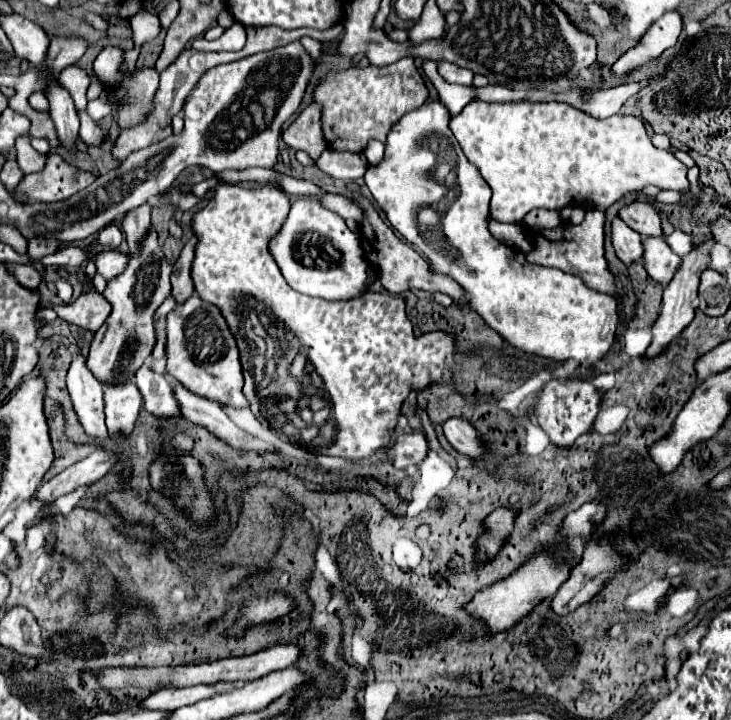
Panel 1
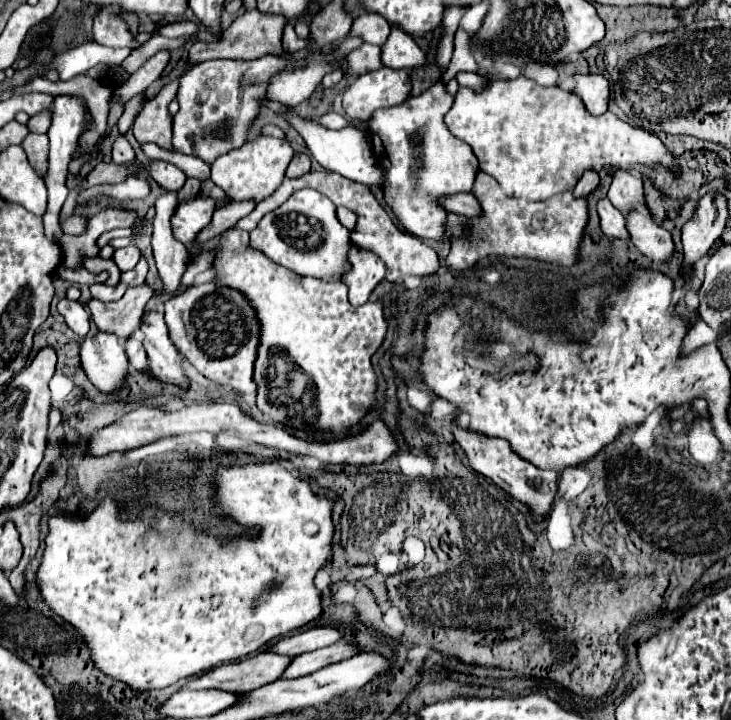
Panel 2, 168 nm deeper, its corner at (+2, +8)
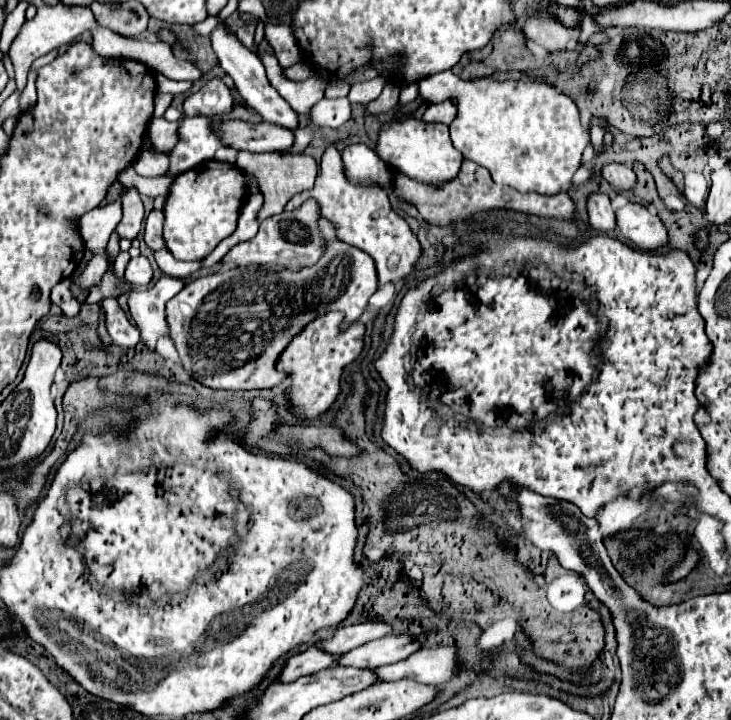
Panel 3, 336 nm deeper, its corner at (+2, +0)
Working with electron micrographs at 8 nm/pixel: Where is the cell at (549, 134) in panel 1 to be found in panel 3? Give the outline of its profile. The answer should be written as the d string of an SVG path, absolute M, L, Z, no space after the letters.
M441 71L433 77L425 77L419 81L419 95L429 99L431 103L439 103L445 97L459 99L459 113L455 121L449 125L451 141L455 149L479 163L481 167L491 171L495 183L513 187L521 193L545 193L553 195L571 185L571 177L581 165L581 155L585 145L589 143L587 129L579 121L577 105L571 97L567 97L557 87L551 87L543 81L535 79L519 79L519 81L495 81L495 79L475 79L463 81L451 71Z

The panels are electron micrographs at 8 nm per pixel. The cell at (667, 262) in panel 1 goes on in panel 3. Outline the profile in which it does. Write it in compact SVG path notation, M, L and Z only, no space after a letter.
M629 201L625 207L617 209L617 227L621 235L635 243L643 251L653 251L667 243L667 231L661 219L645 209L645 205Z

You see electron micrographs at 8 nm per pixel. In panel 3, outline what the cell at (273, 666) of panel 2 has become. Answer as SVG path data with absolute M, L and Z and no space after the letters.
M309 647L307 651L287 659L279 681L293 683L303 675L311 675L311 673L317 673L321 669L333 667L337 663L337 657L341 657L341 655L329 655L329 653L325 653L325 651L317 649L317 647Z

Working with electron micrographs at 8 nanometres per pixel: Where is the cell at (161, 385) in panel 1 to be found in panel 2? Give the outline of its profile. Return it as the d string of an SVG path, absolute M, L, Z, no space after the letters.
M137 331L131 339L125 341L125 349L127 349L127 357L129 357L129 365L135 367L139 373L147 375L147 357L145 357L145 349L141 345L141 331Z

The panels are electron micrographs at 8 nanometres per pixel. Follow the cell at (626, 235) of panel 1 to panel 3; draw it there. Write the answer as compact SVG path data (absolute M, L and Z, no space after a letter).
M593 193L587 199L587 213L589 213L589 223L591 227L609 233L617 227L615 223L615 211L611 207L611 201L605 193Z

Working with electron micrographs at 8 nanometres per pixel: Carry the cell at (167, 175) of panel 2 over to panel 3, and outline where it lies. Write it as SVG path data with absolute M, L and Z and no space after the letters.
M143 151L133 163L133 169L137 171L137 175L143 175L143 177L161 177L165 175L167 165L169 165L169 157L165 153Z

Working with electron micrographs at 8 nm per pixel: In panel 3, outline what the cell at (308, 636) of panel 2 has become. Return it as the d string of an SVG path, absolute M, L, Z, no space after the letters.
M359 623L359 625L349 625L349 627L337 627L335 637L331 641L325 641L323 645L317 645L319 649L335 655L335 653L347 653L349 649L361 647L373 639L391 635L395 631L393 625L389 623Z

